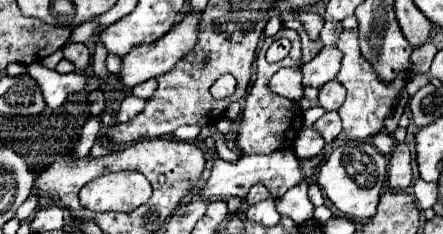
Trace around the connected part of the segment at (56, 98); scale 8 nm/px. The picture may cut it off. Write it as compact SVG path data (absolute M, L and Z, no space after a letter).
M32 63L28 65L28 75L42 89L44 101L50 109L58 109L68 99L68 95L84 89L82 73L58 73L54 69L44 67L42 63Z

